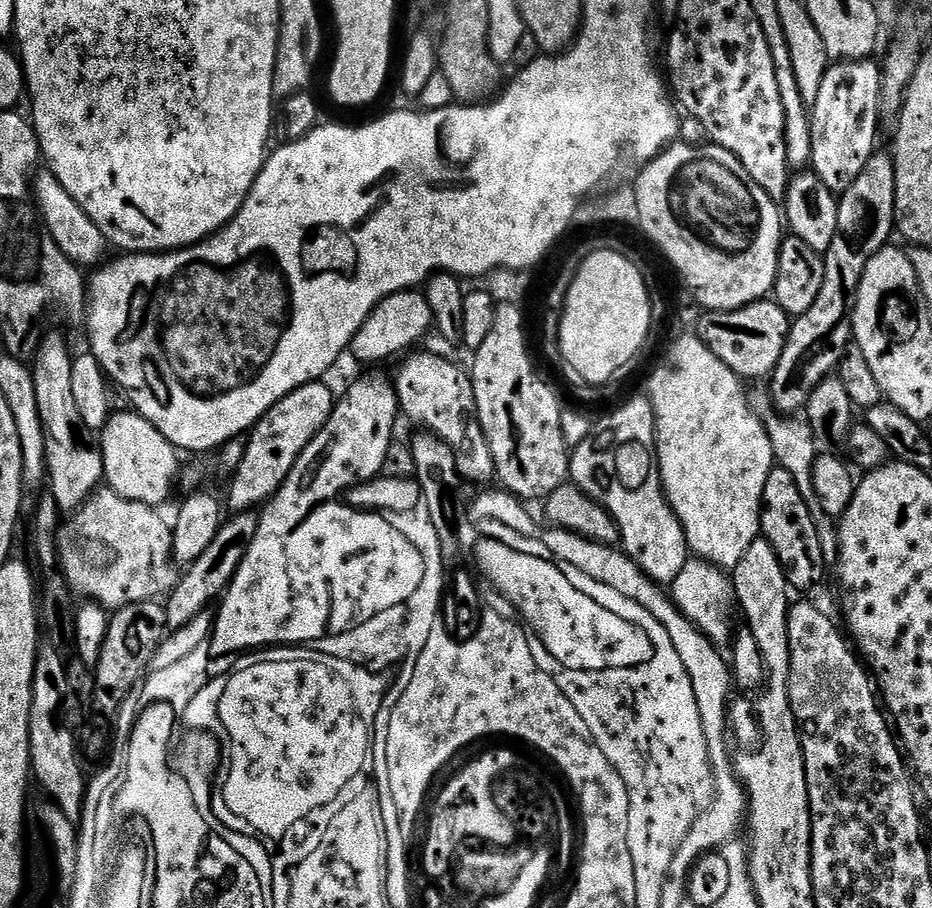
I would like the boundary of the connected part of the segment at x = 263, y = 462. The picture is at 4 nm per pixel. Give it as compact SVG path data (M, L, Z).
M312 380L308 384L298 386L290 394L286 394L286 398L282 398L274 406L270 406L270 410L261 420L252 425L246 436L244 446L244 457L242 462L234 470L236 476L232 480L232 485L228 488L228 500L226 496L226 504L232 507L233 513L250 512L259 509L261 506L268 503L272 496L286 482L290 470L294 469L295 463L306 446L310 445L312 439L325 426L327 419L330 418L331 412L337 404L337 397L332 396L330 389L320 380Z

